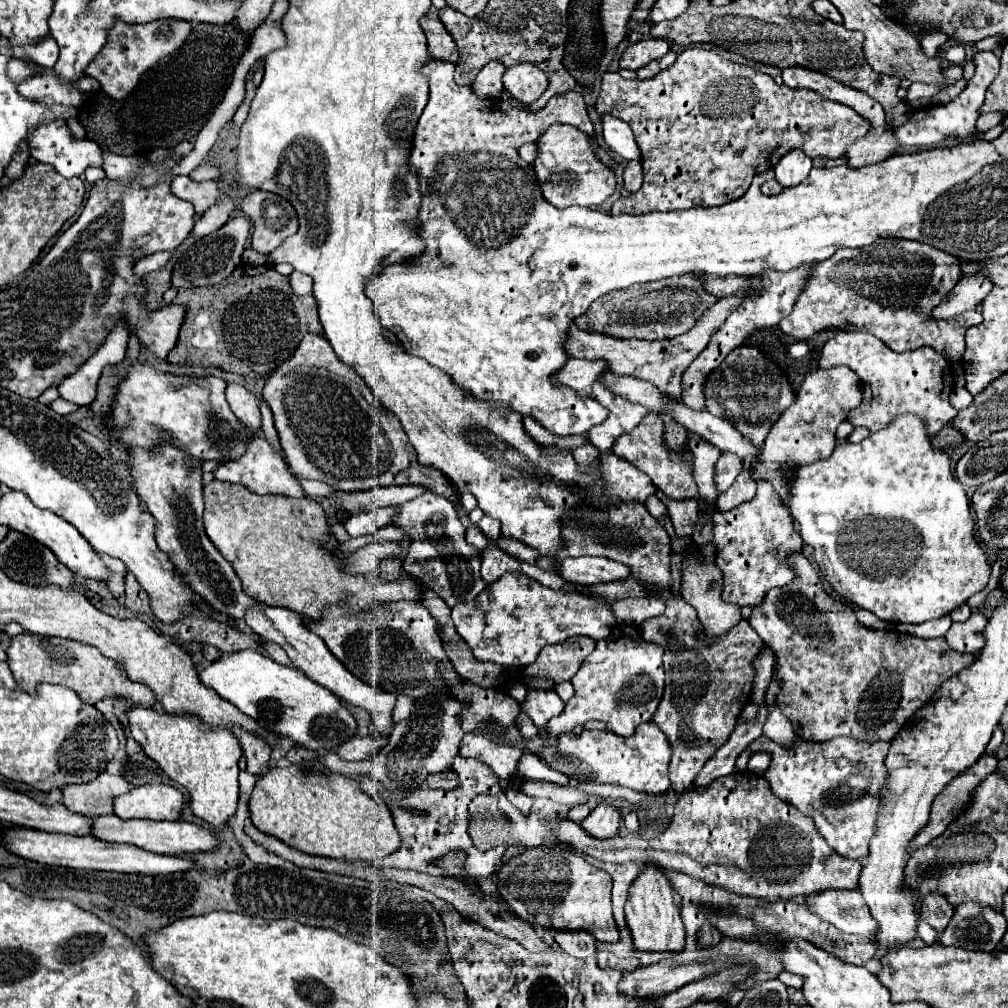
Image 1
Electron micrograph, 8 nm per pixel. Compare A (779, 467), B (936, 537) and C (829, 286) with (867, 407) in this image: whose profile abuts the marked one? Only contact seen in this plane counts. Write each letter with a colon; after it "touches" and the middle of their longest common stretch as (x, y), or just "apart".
A: touches (856, 374)
B: touches (902, 413)
C: touches (897, 351)

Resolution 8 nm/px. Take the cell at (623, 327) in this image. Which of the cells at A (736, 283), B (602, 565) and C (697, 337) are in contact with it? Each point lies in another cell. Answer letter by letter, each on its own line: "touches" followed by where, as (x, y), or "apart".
A: touches (707, 289)
B: apart
C: touches (645, 338)

